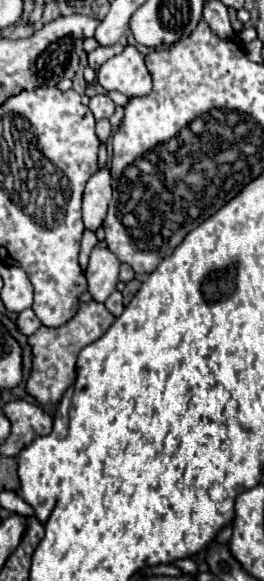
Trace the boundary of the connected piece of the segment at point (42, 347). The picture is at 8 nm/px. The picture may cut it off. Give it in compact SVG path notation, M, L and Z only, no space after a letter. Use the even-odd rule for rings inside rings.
M80 302L80 308L72 316L72 320L68 320L60 328L44 328L44 326L40 326L30 336L32 354L34 354L34 366L32 366L30 380L26 384L28 394L32 394L40 404L58 402L62 398L62 394L68 390L68 386L74 382L74 378L76 378L78 352L84 346L88 346L94 340L98 340L110 328L112 322L114 322L114 316L106 310L104 304Z

